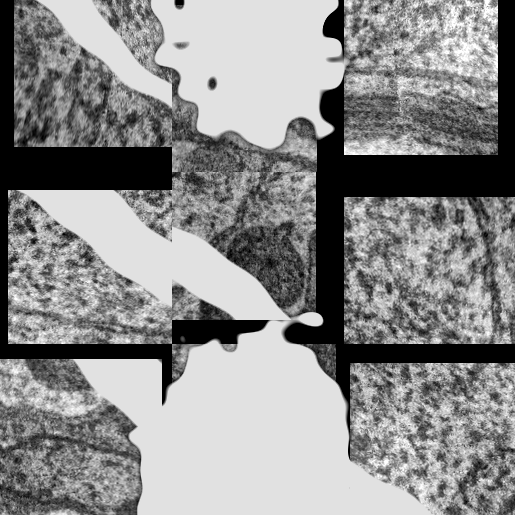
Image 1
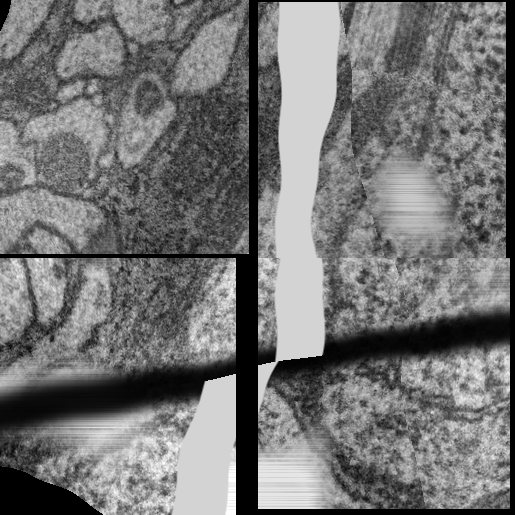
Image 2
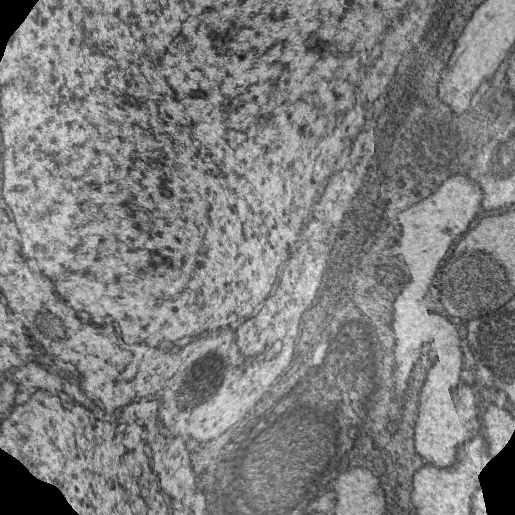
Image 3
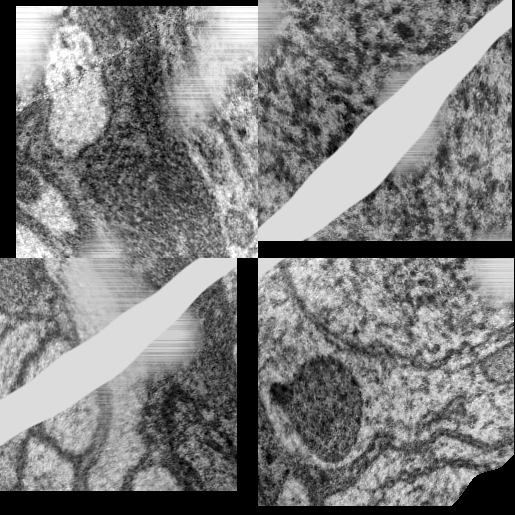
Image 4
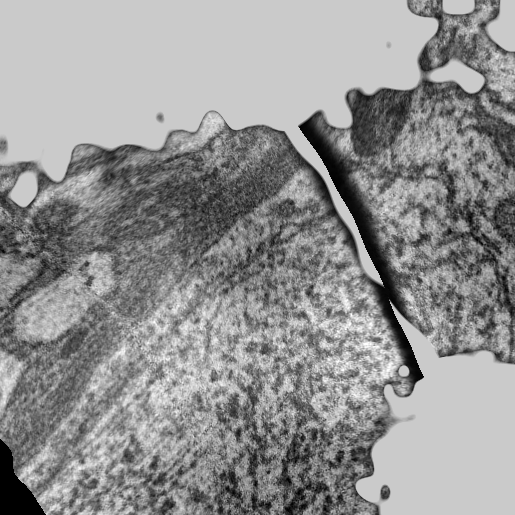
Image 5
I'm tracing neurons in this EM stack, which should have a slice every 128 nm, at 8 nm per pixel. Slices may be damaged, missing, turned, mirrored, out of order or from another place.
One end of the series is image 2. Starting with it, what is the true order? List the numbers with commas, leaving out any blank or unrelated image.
2, 4, 1, 5, 3

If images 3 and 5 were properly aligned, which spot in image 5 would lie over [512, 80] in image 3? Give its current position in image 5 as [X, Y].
[21, 279]

